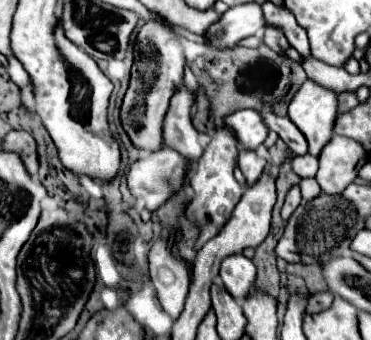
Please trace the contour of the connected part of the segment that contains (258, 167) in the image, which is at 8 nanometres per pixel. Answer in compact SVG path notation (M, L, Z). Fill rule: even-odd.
M242 150L238 154L238 166L246 178L246 186L254 186L260 176L264 174L264 168L266 168L266 160L264 158L258 158L256 152L250 152L250 150Z

